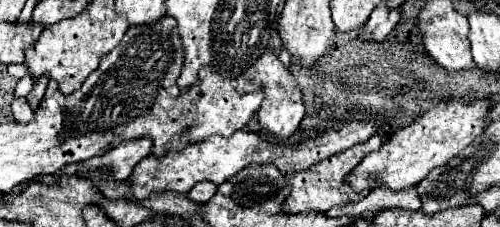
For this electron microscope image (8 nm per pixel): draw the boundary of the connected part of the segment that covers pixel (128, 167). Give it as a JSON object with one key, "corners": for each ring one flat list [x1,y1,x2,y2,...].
{"corners":[[129,140,125,144,119,144,117,148,113,148,111,152,103,154,103,156,97,156,97,158,91,158,87,162,81,162,81,164,69,164,65,166,63,170,59,170,59,174,51,174,51,176,39,176,35,178,33,182,45,182,45,184,51,184,51,182,57,182,57,178,61,174,77,174,77,172,83,172,83,170,97,170,101,166,109,166,113,168,113,174,117,180,127,180,133,172,133,168,149,156,153,148,153,142,151,140]]}

